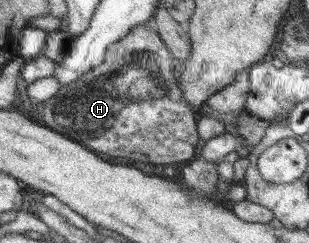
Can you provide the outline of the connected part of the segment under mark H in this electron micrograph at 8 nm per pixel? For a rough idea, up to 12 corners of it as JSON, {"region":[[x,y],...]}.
{"region":[[147,23],[42,106],[98,154],[172,165],[200,137]]}

